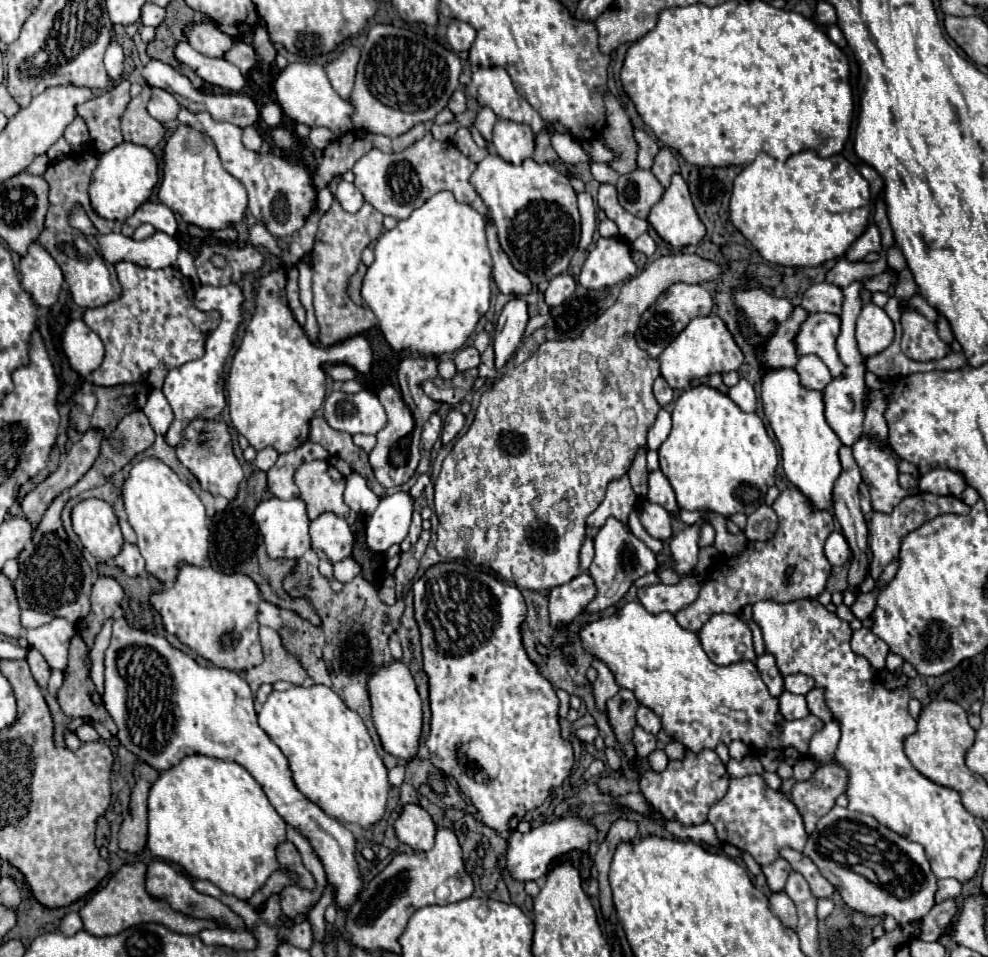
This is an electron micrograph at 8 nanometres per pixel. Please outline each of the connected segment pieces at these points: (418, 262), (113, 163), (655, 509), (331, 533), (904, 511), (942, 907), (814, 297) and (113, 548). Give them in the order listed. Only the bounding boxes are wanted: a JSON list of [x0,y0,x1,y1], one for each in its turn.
[[361,192,491,356],[89,142,159,222],[639,502,671,540],[309,512,353,562],[869,492,969,582],[923,900,957,940],[801,282,843,316],[71,498,123,560]]

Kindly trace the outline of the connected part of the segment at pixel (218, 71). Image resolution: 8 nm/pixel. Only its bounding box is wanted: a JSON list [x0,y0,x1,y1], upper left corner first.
[175,42,245,92]

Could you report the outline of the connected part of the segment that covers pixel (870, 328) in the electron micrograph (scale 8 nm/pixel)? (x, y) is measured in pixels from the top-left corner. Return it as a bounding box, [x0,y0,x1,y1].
[855,304,895,358]

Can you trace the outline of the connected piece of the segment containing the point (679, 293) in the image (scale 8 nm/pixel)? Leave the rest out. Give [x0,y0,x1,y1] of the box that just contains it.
[637,284,713,358]

